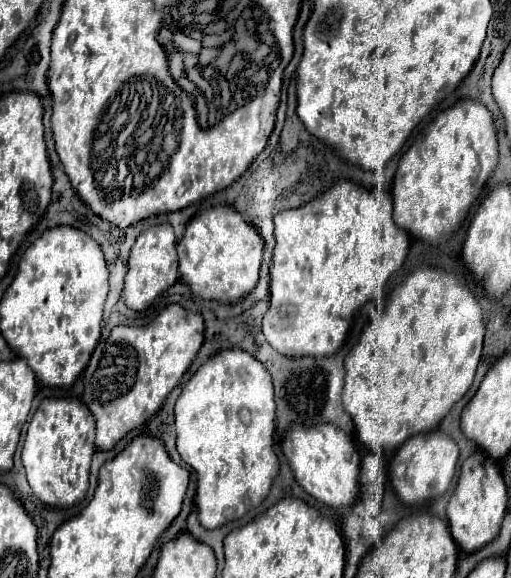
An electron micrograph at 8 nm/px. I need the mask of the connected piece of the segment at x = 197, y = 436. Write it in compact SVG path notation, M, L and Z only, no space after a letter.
M225 349L209 357L193 373L175 403L175 431L181 459L197 473L195 503L199 509L199 521L205 529L215 529L227 521L239 519L265 499L279 469L279 461L273 449L275 401L271 375L267 375L265 367L253 355L241 349Z

